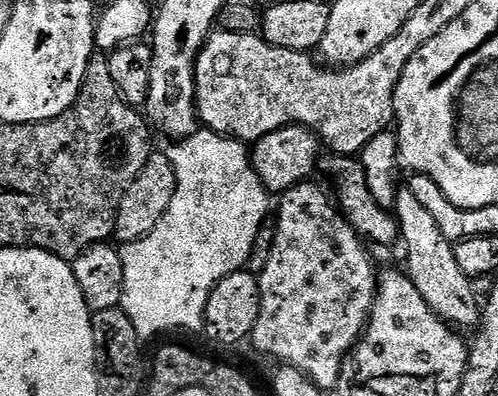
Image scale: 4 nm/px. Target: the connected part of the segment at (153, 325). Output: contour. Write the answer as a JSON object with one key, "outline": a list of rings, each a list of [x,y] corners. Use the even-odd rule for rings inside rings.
{"outline":[[[203,127],[197,128],[195,133],[191,133],[189,137],[182,137],[171,142],[170,147],[167,146],[166,152],[170,163],[174,167],[174,175],[176,176],[176,190],[174,191],[174,199],[170,200],[170,205],[162,215],[160,222],[145,237],[138,239],[136,242],[125,244],[122,249],[122,271],[124,272],[124,294],[120,300],[120,304],[126,315],[130,315],[130,323],[134,323],[134,331],[138,331],[138,335],[142,339],[148,339],[155,333],[164,333],[167,329],[197,329],[203,330],[204,312],[206,311],[206,303],[208,302],[208,293],[222,279],[226,279],[226,275],[236,273],[240,269],[245,268],[252,257],[252,252],[256,249],[256,240],[260,237],[260,228],[264,225],[264,220],[269,220],[270,209],[268,213],[268,200],[270,194],[265,189],[264,184],[258,179],[258,175],[252,166],[252,158],[250,149],[245,142],[236,140],[235,137],[224,137],[220,133],[215,133],[213,129]]]}

